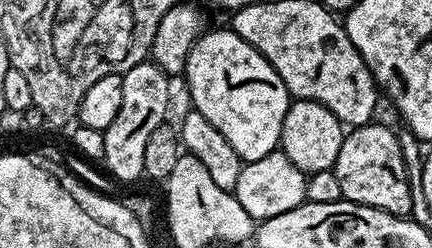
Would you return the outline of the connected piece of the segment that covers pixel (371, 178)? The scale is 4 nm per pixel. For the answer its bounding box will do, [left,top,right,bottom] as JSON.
[334,122,411,217]

